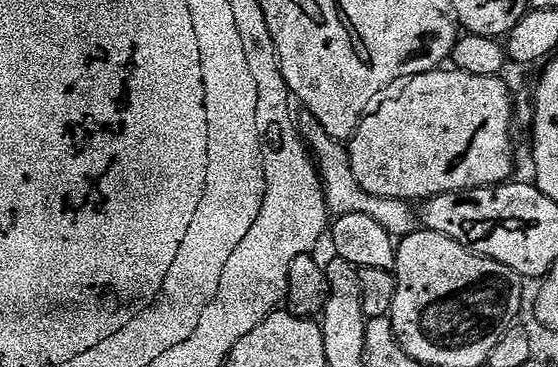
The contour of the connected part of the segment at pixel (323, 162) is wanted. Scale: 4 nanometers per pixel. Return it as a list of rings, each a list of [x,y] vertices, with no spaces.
[[[324,132],[304,135],[304,143],[307,145],[312,157],[319,169],[320,180],[323,183],[323,192],[326,194],[328,213],[335,218],[349,214],[363,214],[378,222],[393,238],[402,238],[416,231],[417,214],[408,201],[401,199],[381,198],[379,195],[369,194],[357,182],[352,170],[350,149],[339,140]]]

